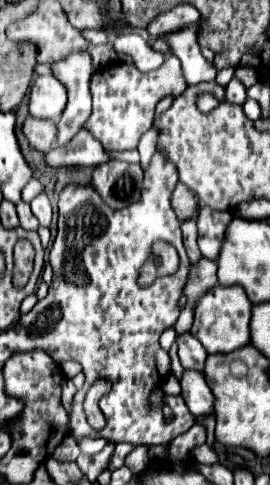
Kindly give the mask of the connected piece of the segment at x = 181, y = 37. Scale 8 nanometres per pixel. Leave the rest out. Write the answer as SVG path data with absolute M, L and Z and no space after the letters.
M200 22L168 36L168 42L172 46L172 54L180 58L188 84L210 82L216 78L216 68L204 60L200 48L198 48L198 42L196 42L198 26L200 26Z

